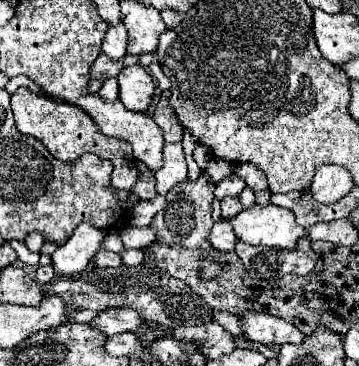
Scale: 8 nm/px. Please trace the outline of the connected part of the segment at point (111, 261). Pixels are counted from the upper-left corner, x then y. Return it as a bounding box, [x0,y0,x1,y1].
[93,251,121,267]

